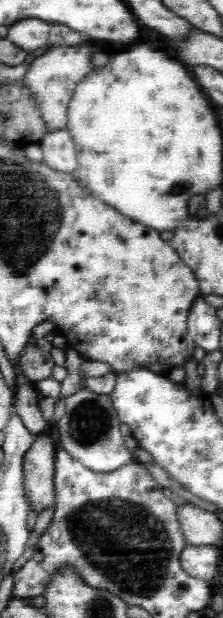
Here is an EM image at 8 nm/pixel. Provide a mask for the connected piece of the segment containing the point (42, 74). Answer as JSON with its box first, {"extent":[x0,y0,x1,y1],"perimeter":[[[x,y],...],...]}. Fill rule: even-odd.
{"extent":[21,44,95,133],"perimeter":[[[87,44],[75,46],[75,48],[51,46],[49,52],[45,52],[45,54],[32,60],[24,74],[21,81],[24,81],[25,85],[37,95],[49,133],[67,127],[66,111],[69,100],[74,94],[74,87],[77,86],[77,82],[81,82],[81,78],[85,78],[87,73],[95,68],[91,64],[91,54],[93,54],[93,48]]]}

